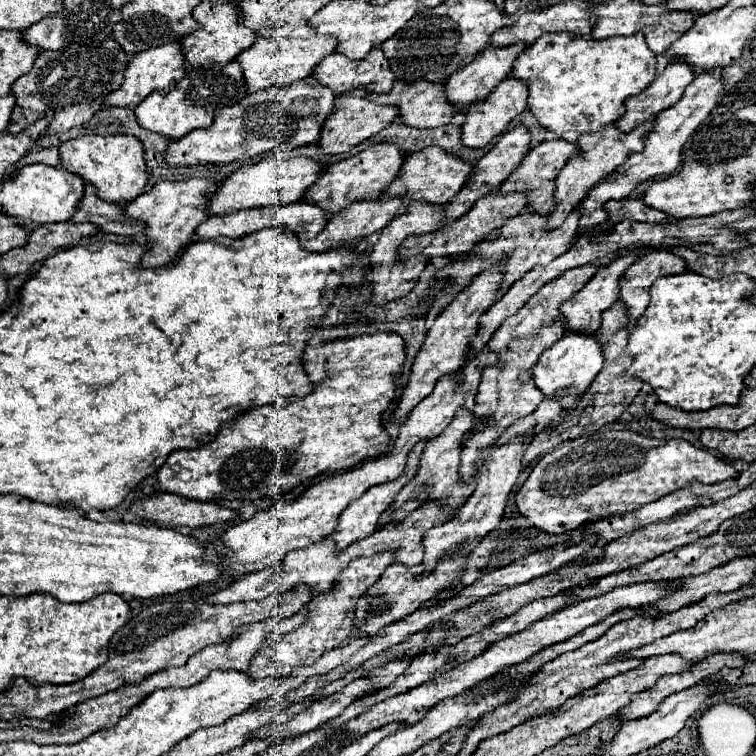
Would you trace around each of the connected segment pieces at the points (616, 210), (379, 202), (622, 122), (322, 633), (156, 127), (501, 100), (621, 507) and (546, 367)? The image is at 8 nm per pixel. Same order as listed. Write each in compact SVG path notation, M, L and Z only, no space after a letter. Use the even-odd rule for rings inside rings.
M628 197L628 199L620 199L620 201L612 199L612 201L604 203L604 209L608 211L608 217L610 217L610 221L614 221L614 223L624 221L624 219L644 221L644 223L646 223L646 221L648 221L648 223L664 223L664 221L674 223L674 221L676 221L674 217L664 219L664 213L662 213L662 211L644 205L642 199L630 199L630 197Z
M390 197L390 199L376 199L376 201L354 201L350 203L344 211L336 213L330 221L328 227L324 227L324 231L320 231L318 237L304 241L304 247L308 247L310 251L328 251L328 247L336 247L344 241L354 241L360 243L364 237L378 233L380 229L384 229L392 217L400 215L404 211L404 199L402 197Z
M684 59L668 61L656 79L638 95L626 99L626 113L616 121L622 131L632 131L652 115L672 107L680 101L684 89L692 83L694 69Z
M384 551L384 553L372 555L372 557L354 559L340 575L336 591L332 591L328 595L320 595L320 599L310 599L308 607L312 607L312 615L308 615L308 623L304 623L304 627L298 627L296 631L292 631L288 635L280 635L280 639L276 639L276 635L272 635L272 639L268 639L268 643L262 647L262 651L258 651L256 657L252 659L248 675L252 675L254 679L268 677L268 675L282 677L296 667L312 665L324 651L340 647L350 637L354 609L356 609L358 599L364 593L364 589L360 587L360 583L362 583L360 579L362 577L380 577L382 571L390 563L392 563L392 551Z
M234 59L228 65L208 63L202 67L190 67L182 81L168 93L160 95L158 91L150 93L138 107L136 119L142 127L166 135L168 139L180 139L194 129L208 129L212 125L214 113L222 107L230 107L244 99L248 93L244 73L240 69L240 61Z
M508 75L490 95L488 99L482 99L478 103L472 103L466 109L466 123L462 125L462 141L466 147L486 147L494 137L502 133L502 129L526 109L526 97L528 97L528 83L524 79L516 79L514 75Z
M598 431L572 441L564 441L560 447L544 455L536 463L524 485L514 493L514 503L518 513L536 529L560 535L570 533L582 523L598 517L636 511L646 503L652 503L672 491L678 491L680 487L686 487L688 483L698 481L704 485L714 485L736 475L738 471L718 459L714 451L696 449L684 439L650 439L632 431Z
M570 331L540 355L536 367L532 369L532 379L544 395L552 395L560 387L576 387L576 391L584 393L588 385L594 381L594 377L600 373L602 363L604 363L604 353L598 335L596 333L590 335L584 331Z

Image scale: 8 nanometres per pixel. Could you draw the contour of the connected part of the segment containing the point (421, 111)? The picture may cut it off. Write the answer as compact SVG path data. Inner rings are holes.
M396 81L390 93L372 93L370 97L380 105L396 105L400 109L400 117L410 127L448 125L450 119L458 113L458 109L446 99L444 83Z

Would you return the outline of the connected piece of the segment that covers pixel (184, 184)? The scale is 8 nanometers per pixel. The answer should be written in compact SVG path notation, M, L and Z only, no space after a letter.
M186 179L186 181L158 181L150 191L142 193L136 197L132 203L126 205L126 215L146 221L148 229L148 245L152 247L148 253L144 253L142 267L162 267L172 263L180 249L184 249L190 241L192 235L196 233L198 225L204 223L210 213L208 213L208 203L210 203L210 189L218 189L218 183L212 183L210 179Z

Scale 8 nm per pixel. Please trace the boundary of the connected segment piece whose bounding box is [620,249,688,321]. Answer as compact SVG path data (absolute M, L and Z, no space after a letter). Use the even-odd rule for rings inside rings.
M654 249L632 263L620 283L620 297L628 307L630 319L636 321L644 313L644 309L648 307L648 289L658 277L686 271L686 261L674 255L670 249Z

